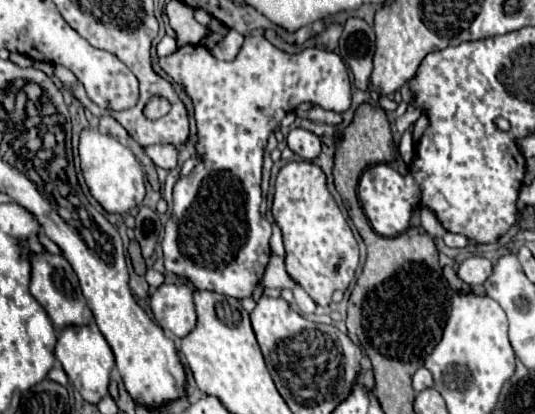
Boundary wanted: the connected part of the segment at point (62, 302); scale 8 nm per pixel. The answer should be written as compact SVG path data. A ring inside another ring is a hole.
M49 253L31 255L31 265L33 265L33 271L31 271L29 291L41 303L41 307L45 309L45 313L49 315L49 319L53 321L53 325L59 331L69 325L81 327L81 325L89 325L93 321L93 313L87 305L87 299L83 297L83 291L79 287L79 279L65 257L49 255Z

